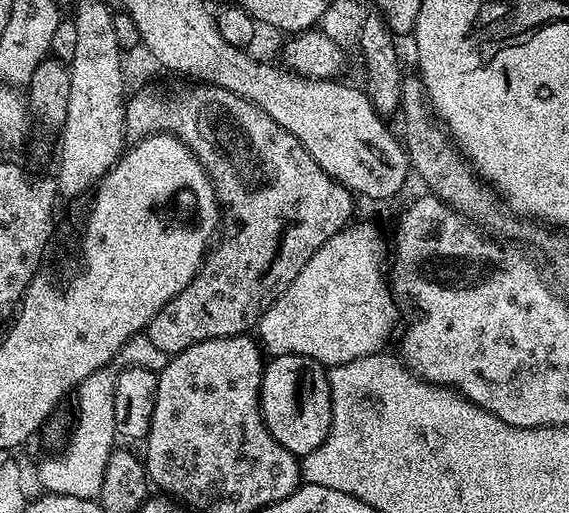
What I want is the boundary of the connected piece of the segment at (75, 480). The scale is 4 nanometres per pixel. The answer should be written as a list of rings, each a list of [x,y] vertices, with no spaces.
[[[112,367],[100,368],[77,385],[77,416],[73,420],[73,429],[69,432],[69,445],[58,456],[49,456],[37,468],[37,480],[42,489],[50,493],[65,493],[80,496],[100,493],[103,486],[103,474],[107,470],[109,455],[115,450],[113,418],[113,382],[115,372]]]

